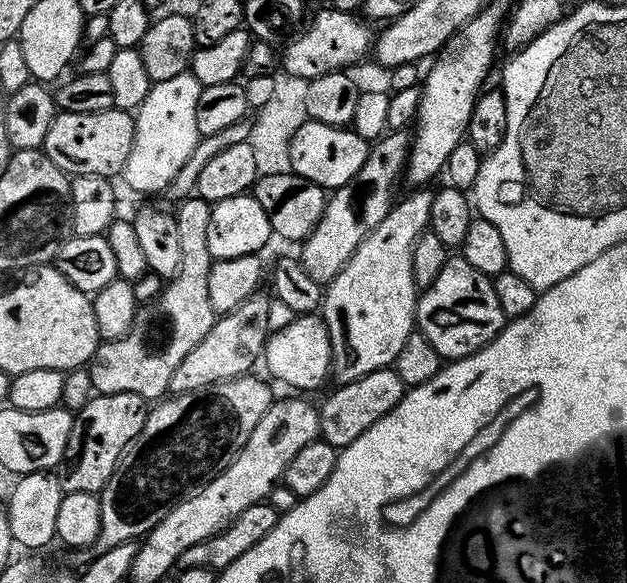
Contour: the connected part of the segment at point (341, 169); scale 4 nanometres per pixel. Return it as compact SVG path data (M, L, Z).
M307 120L291 140L290 169L302 178L312 180L312 184L322 187L323 190L333 192L351 182L356 172L364 168L364 160L370 147L371 143L361 138L352 128L329 126Z

